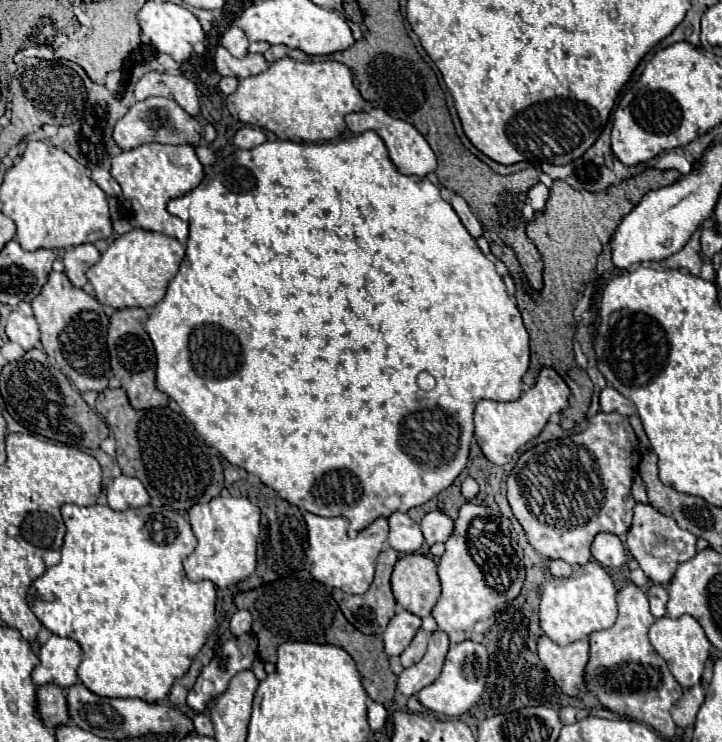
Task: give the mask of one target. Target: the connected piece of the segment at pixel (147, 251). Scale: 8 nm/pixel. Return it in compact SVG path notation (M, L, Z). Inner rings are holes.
M133 228L131 232L115 238L101 254L101 260L87 270L87 278L95 288L95 298L111 308L155 306L167 292L169 280L177 274L185 256L185 248L171 236Z

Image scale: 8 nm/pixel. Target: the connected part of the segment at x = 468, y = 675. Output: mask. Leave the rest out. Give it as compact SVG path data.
M471 640L451 644L451 648L447 652L447 658L445 658L445 666L443 666L439 678L433 684L419 690L417 700L427 710L431 710L435 714L443 714L443 716L465 714L481 698L481 692L485 688L485 678L487 678L487 672L489 672L487 662L489 662L489 654L487 654L485 646L475 644Z

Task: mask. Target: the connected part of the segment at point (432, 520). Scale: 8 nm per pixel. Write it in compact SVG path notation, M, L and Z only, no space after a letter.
M433 510L423 516L421 532L429 546L435 542L445 542L453 532L453 520L443 510Z

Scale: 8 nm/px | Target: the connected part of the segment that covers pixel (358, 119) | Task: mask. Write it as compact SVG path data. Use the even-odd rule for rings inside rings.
M369 110L369 112L355 112L355 114L347 114L345 116L345 122L347 122L347 128L355 134L361 134L361 132L367 132L367 130L373 130L381 136L381 140L385 142L387 150L389 150L389 158L391 162L395 164L395 168L401 172L401 174L413 174L413 176L427 176L431 172L437 170L437 158L431 150L431 146L427 144L427 140L421 136L421 132L409 124L409 122L403 122L403 120L397 120L397 118L391 118L387 112L383 110Z

